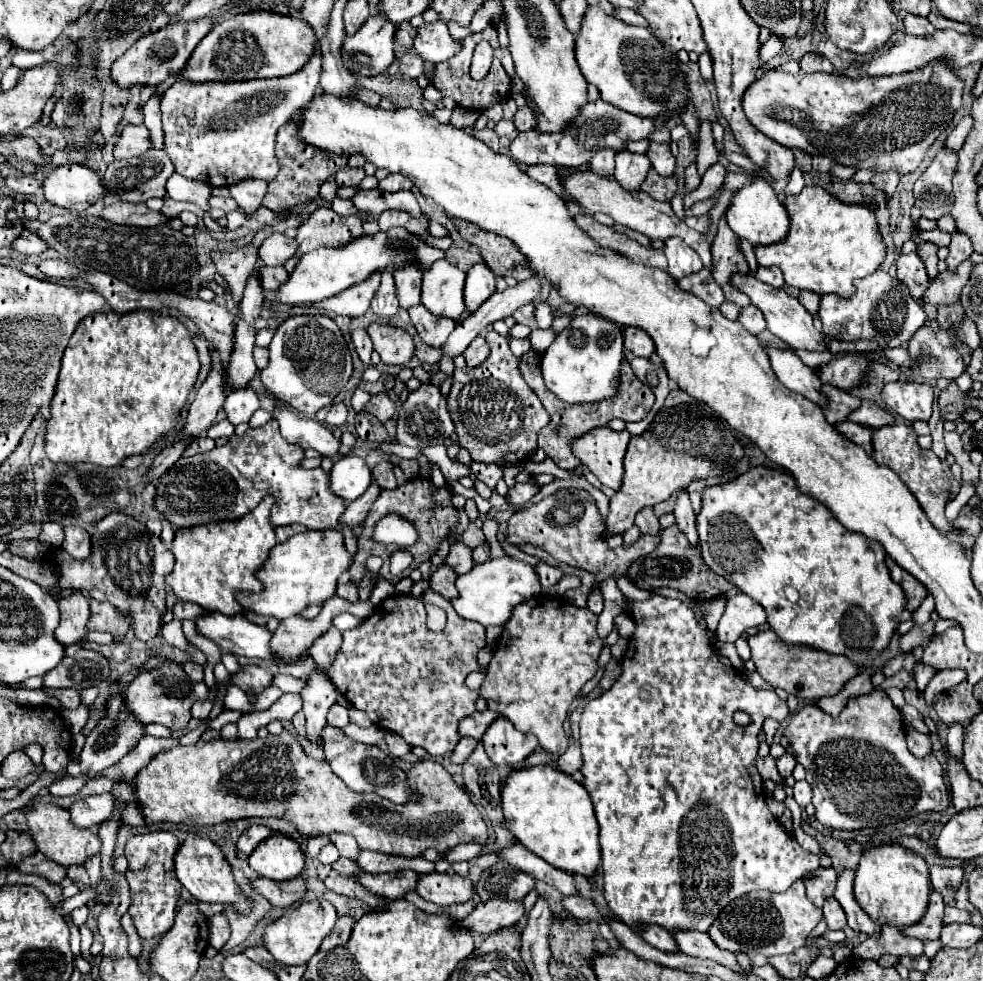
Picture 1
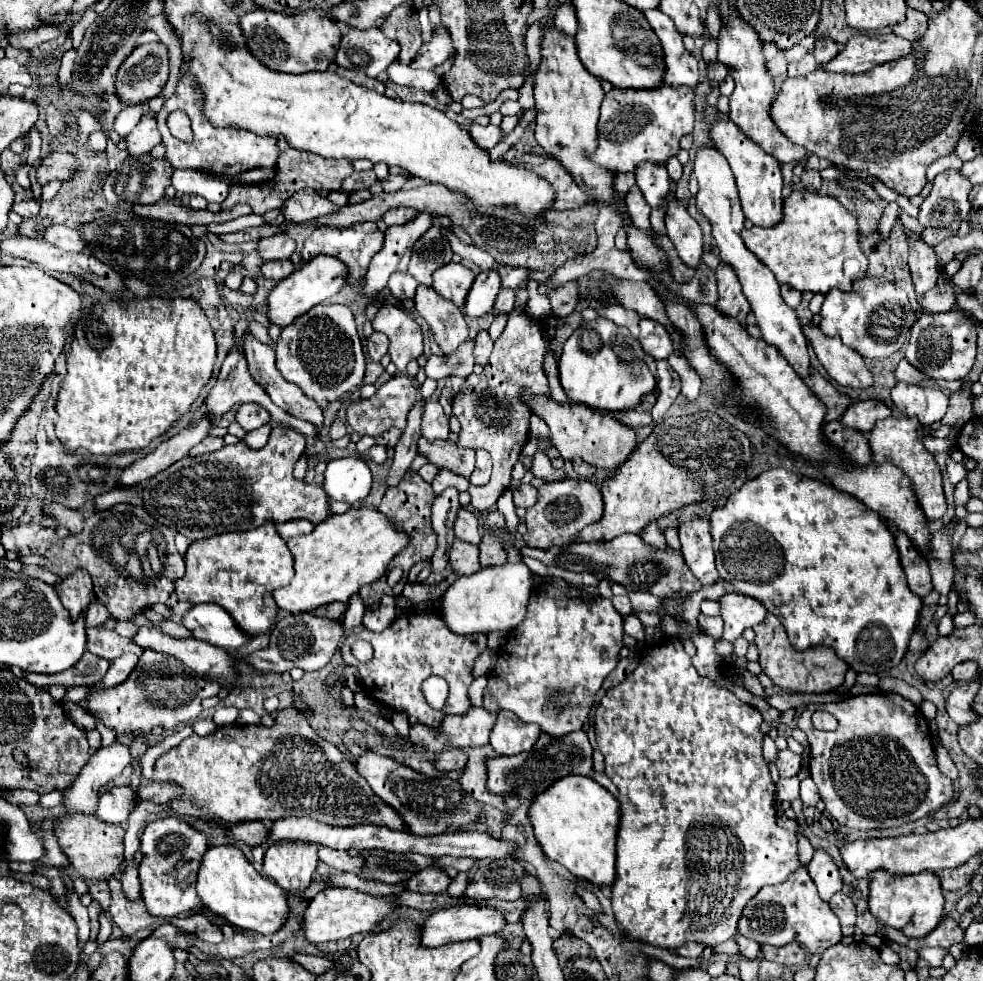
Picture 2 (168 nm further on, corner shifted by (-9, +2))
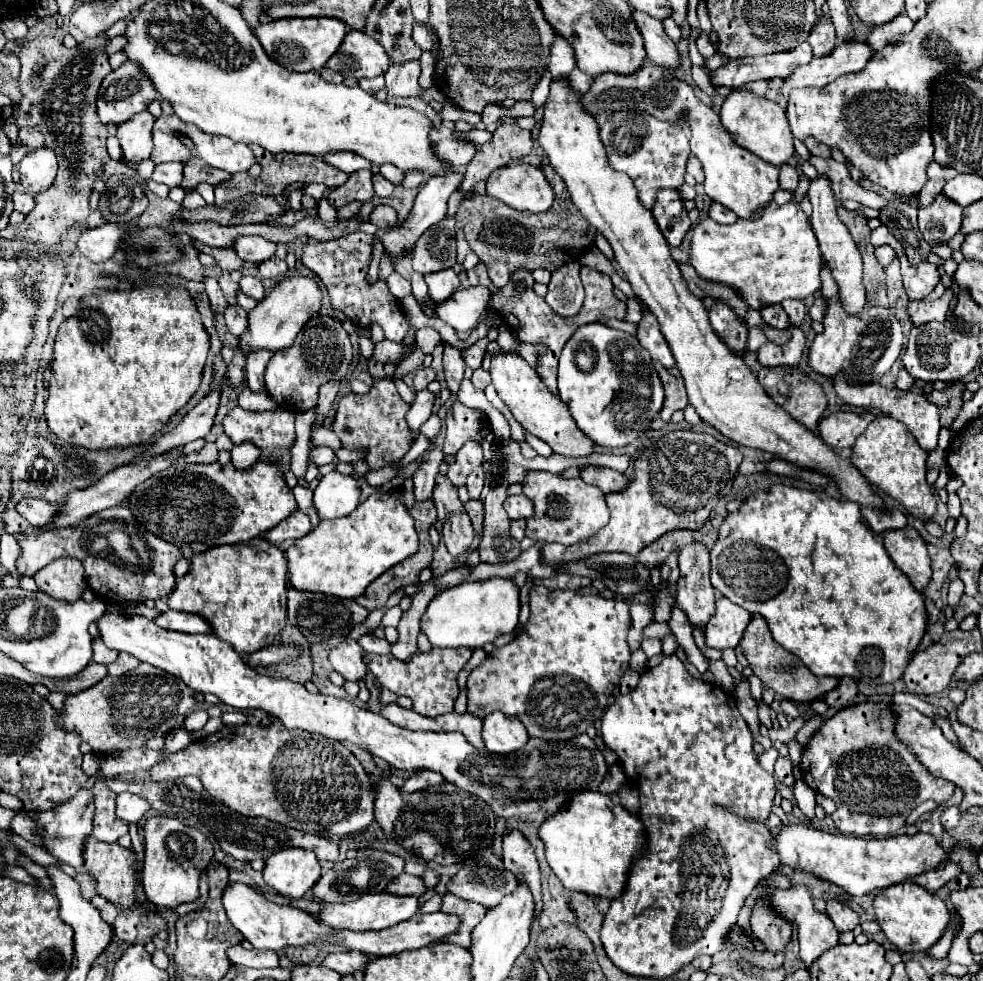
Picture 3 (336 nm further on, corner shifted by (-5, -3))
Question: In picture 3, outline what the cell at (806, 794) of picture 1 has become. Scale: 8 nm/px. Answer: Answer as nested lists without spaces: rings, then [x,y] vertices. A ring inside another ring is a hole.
[[[799,778],[793,786],[793,794],[797,800],[797,806],[801,808],[801,812],[809,818],[815,818],[815,792],[803,782],[803,778]]]

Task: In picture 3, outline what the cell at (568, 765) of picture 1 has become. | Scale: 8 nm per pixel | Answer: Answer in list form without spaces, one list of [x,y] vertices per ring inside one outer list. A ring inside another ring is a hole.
[[[611,764],[611,766],[609,766],[609,774],[605,776],[605,782],[599,786],[599,792],[611,794],[611,792],[615,792],[621,784],[625,784],[625,776],[623,776],[623,772],[621,772],[621,768],[619,768],[617,764]]]

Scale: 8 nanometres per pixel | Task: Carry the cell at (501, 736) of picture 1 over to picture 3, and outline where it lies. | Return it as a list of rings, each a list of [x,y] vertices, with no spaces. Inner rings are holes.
[[[491,712],[483,720],[483,740],[489,752],[511,754],[521,750],[521,746],[529,740],[529,734],[517,718],[505,716],[503,712]]]

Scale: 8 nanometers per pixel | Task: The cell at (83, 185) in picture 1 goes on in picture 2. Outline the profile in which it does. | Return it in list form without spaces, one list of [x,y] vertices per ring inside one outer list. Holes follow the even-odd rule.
[[[53,151],[37,167],[37,181],[39,181],[39,185],[45,185],[53,179],[67,181],[75,169],[79,169],[79,163],[73,155]]]

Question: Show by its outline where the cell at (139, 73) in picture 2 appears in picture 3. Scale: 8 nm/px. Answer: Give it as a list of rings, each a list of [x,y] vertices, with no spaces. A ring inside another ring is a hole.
[[[127,60],[123,66],[113,70],[103,80],[103,84],[99,88],[99,94],[97,94],[97,114],[99,114],[99,120],[103,120],[105,124],[127,122],[135,114],[143,112],[153,100],[157,100],[157,96],[159,96],[159,92],[155,90],[151,78],[147,78],[143,68],[137,62]]]

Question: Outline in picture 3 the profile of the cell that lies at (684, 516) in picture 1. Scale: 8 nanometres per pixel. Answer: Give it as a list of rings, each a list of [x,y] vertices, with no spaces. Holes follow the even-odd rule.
[[[699,542],[679,546],[679,568],[681,578],[677,582],[677,604],[685,610],[693,626],[705,626],[715,612],[715,596],[709,580],[709,550]]]

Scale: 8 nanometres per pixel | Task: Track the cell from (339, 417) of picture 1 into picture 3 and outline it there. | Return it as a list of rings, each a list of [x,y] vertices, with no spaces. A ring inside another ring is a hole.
[[[319,446],[319,448],[313,448],[311,450],[311,460],[321,466],[321,464],[329,464],[333,460],[335,452],[329,448],[329,446]]]

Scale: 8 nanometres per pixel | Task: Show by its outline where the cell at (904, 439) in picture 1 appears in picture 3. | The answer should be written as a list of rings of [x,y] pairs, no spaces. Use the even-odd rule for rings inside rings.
[[[887,416],[875,418],[869,428],[857,438],[851,450],[851,462],[873,486],[895,498],[913,518],[929,520],[937,512],[935,496],[931,494],[931,486],[925,480],[927,452],[915,442],[915,436],[911,436],[903,422]]]

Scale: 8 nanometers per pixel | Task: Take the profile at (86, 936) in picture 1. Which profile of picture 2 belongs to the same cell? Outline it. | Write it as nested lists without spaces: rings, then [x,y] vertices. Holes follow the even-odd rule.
[[[91,901],[89,905],[89,917],[91,917],[91,939],[97,937],[99,933],[99,915],[101,915],[103,907],[99,905],[99,901]]]

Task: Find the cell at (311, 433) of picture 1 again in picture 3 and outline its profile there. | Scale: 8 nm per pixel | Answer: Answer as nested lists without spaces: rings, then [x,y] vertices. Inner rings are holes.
[[[231,306],[227,312],[225,312],[225,322],[227,322],[227,328],[233,336],[241,338],[245,332],[247,332],[247,312],[239,306]]]

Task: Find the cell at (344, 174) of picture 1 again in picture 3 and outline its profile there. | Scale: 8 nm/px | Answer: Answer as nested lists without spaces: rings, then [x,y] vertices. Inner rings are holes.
[[[359,170],[359,172],[353,172],[347,180],[347,184],[335,188],[329,192],[327,200],[341,208],[345,206],[347,202],[351,200],[359,200],[359,202],[367,202],[375,196],[375,190],[373,190],[373,172],[371,170]]]

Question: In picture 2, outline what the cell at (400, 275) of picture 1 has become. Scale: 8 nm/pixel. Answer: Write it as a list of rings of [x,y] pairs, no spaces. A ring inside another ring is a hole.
[[[433,225],[417,243],[415,243],[415,253],[411,257],[409,263],[409,275],[413,275],[419,283],[423,285],[431,285],[431,275],[451,263],[453,251],[451,245],[447,241],[447,237],[443,235],[441,225]]]

